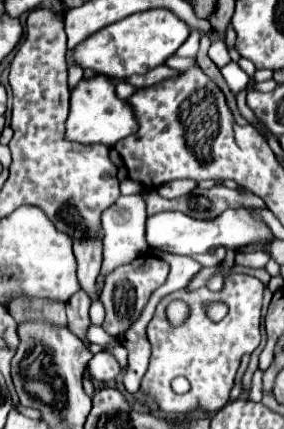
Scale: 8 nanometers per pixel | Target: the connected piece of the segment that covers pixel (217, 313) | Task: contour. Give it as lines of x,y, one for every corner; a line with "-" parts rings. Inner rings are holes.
215,302
207,306
207,314
215,322
221,321
227,315
227,312
227,306
221,302

